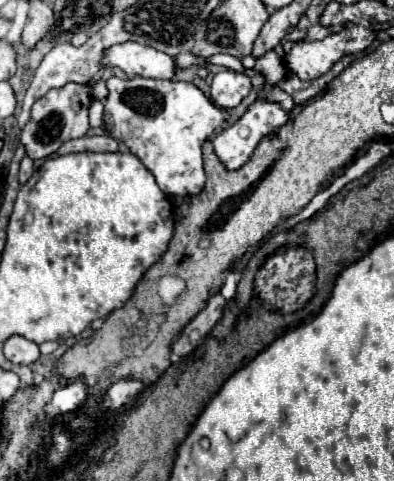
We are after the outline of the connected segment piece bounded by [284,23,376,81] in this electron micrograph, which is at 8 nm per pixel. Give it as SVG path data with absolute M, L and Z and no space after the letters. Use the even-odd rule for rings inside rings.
M350 23L342 31L326 35L322 41L298 41L298 43L294 43L294 47L284 55L284 61L294 75L298 75L302 81L310 81L310 79L324 75L340 57L364 51L366 47L372 45L374 39L376 39L376 31L366 29L358 23Z

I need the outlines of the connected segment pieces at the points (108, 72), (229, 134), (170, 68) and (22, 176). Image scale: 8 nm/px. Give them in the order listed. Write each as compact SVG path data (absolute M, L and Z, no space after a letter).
M106 67L104 69L104 73L102 73L102 77L100 79L96 79L90 87L92 87L92 99L106 99L106 95L108 95L108 89L106 89L106 81L108 81L108 77L112 77L112 69L110 67Z
M258 99L256 103L252 103L252 105L248 107L248 111L246 111L234 125L222 129L220 133L216 133L216 135L212 137L214 151L216 151L218 159L224 163L226 169L230 169L230 171L232 171L232 169L238 169L238 167L242 167L242 165L250 159L250 155L252 155L252 151L256 149L258 141L260 141L262 137L274 133L274 131L276 131L278 127L282 127L286 121L288 121L288 113L286 113L280 105Z
M134 41L110 47L104 53L102 63L110 67L120 67L126 75L140 75L152 79L174 79L176 73L174 57Z
M24 157L24 159L22 159L22 163L20 163L20 173L18 173L18 181L20 181L20 185L24 185L24 183L30 179L30 175L32 175L32 173L34 173L32 159Z

